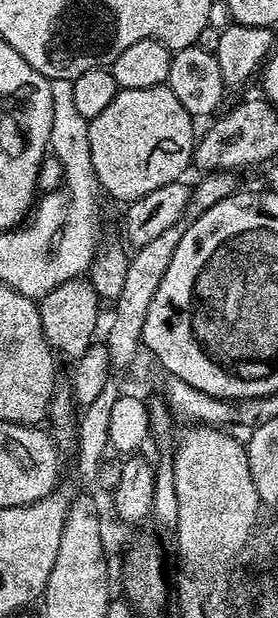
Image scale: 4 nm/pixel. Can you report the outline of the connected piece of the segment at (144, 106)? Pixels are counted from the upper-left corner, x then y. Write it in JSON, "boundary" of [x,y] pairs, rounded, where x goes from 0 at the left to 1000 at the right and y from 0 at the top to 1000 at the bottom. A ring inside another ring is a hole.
{"boundary":[[[601,136],[421,147],[396,173],[381,173],[367,186],[335,189],[317,197],[324,257],[338,264],[338,277],[363,307],[385,317],[392,312],[417,325],[471,328],[511,316],[540,316],[540,309],[568,309],[568,303],[597,303],[597,296],[651,291],[676,267],[683,273],[698,261],[712,215],[709,210],[691,210],[691,202],[698,193],[676,184],[669,173],[640,167],[626,147],[612,147]]]}

